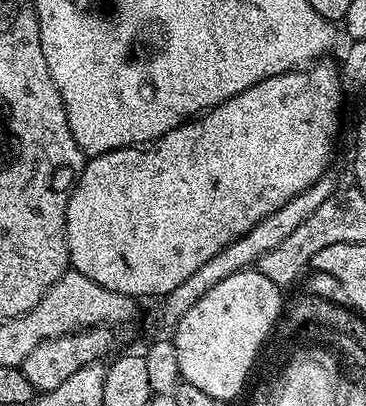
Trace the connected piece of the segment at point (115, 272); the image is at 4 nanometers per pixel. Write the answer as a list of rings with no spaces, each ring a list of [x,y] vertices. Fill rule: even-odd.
[[[328,61],[258,81],[258,85],[175,127],[154,143],[91,156],[66,205],[71,270],[114,289],[114,293],[167,297],[186,277],[194,277],[210,257],[282,209],[286,201],[314,186],[332,161],[332,146],[340,131],[342,79],[337,64],[324,62]]]

